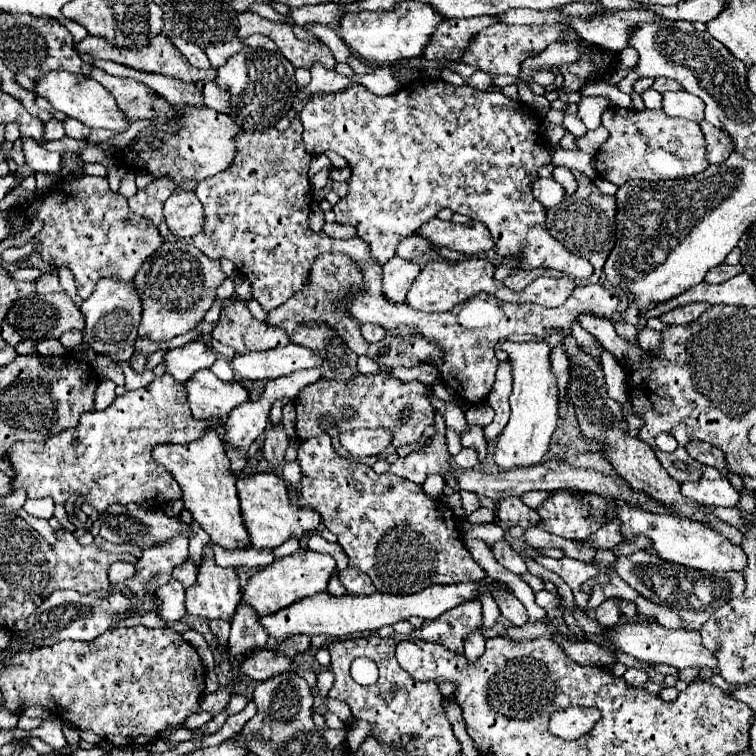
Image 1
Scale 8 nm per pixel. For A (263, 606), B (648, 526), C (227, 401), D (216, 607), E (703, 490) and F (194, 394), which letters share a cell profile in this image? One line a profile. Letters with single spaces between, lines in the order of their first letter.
A
B
C F
D
E

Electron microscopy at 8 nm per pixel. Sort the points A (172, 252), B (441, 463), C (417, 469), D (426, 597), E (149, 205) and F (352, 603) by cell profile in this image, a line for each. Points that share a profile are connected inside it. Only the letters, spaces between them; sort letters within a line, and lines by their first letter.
A
B C
D F
E

